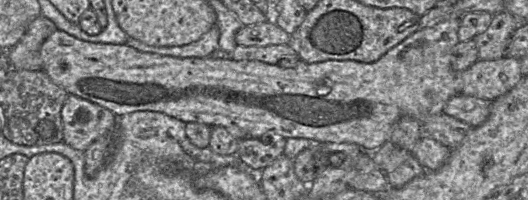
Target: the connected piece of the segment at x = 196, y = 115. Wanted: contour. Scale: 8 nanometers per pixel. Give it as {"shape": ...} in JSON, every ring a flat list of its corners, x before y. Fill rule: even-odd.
{"shape":[[453,18,419,29,373,63,355,60,307,63,300,60,291,68,259,60,176,58,143,53,125,44,83,41,57,29,42,44,41,70,69,95,104,107,117,117,135,111,155,111,185,123,224,127,238,140,275,134,285,139,354,143,365,152,374,152,389,141,391,129,400,118,410,116,421,124,427,118,443,113,448,100,461,93,460,73,451,65,453,48,459,43,460,21]]}

